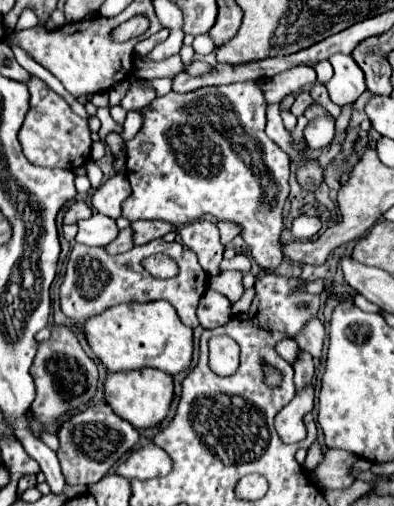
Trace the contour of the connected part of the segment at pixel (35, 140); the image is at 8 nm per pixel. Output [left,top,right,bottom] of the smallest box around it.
[19,75,91,169]

